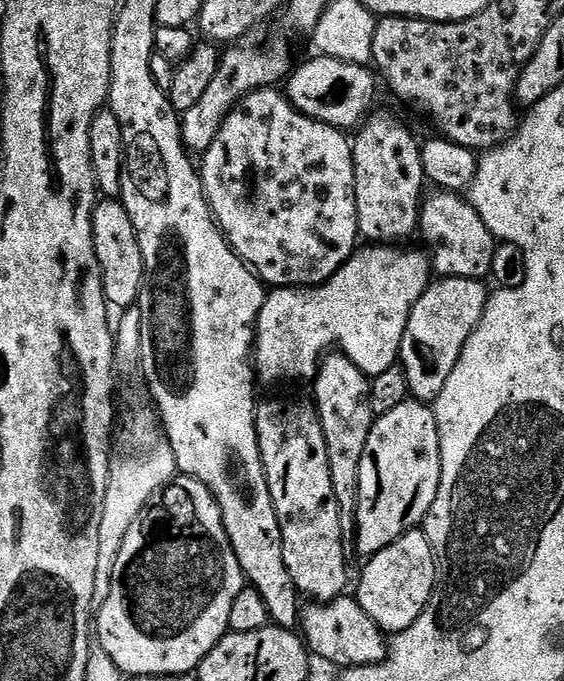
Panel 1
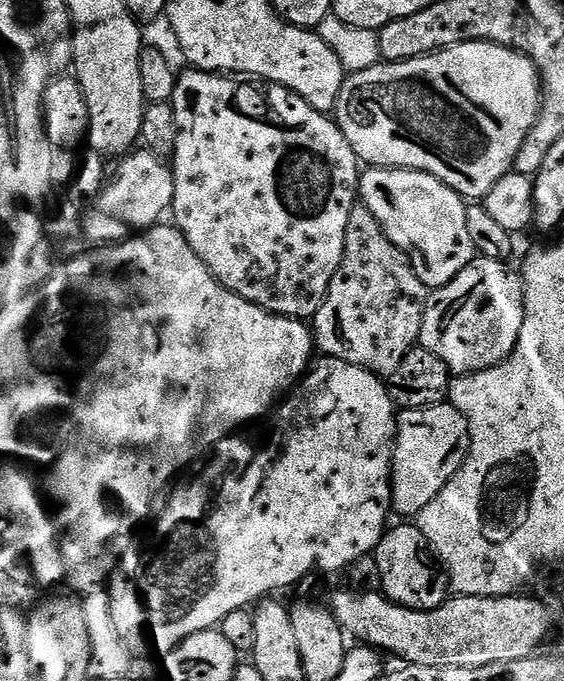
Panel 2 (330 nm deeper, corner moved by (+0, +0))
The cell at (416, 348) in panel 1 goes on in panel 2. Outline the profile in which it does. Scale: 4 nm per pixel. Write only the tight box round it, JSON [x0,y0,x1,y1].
[419,258,524,374]

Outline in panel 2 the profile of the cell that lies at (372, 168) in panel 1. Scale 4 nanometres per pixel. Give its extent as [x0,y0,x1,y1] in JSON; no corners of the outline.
[310,206,430,378]

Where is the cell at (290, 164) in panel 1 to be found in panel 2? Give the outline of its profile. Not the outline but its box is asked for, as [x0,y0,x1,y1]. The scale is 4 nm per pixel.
[170,67,362,321]

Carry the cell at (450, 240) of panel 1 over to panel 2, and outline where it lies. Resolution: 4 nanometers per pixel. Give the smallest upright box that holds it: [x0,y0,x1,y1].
[358,167,478,290]

